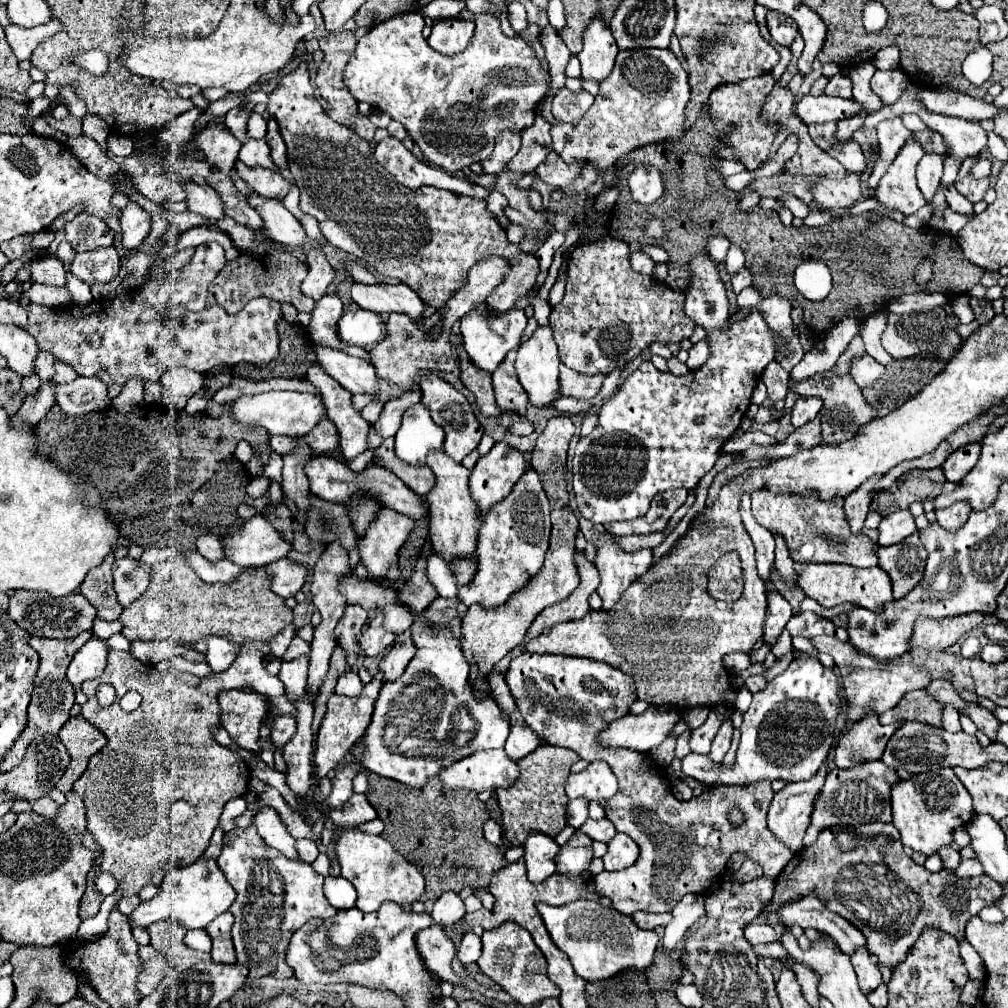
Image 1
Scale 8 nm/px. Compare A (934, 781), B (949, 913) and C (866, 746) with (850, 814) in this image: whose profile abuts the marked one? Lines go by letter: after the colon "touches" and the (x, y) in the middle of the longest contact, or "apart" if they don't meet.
A: touches (890, 800)
B: touches (846, 824)
C: touches (859, 763)

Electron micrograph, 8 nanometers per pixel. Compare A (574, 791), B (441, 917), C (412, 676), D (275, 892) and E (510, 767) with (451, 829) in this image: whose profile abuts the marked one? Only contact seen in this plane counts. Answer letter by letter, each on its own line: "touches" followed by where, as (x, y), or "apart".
A: apart
B: touches (448, 891)
C: touches (398, 781)
D: apart
E: touches (457, 789)

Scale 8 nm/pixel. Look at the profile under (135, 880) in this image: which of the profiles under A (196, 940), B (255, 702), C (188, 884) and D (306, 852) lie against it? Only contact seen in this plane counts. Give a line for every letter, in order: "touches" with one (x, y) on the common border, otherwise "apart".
A: apart
B: touches (220, 709)
C: touches (186, 865)
D: apart

